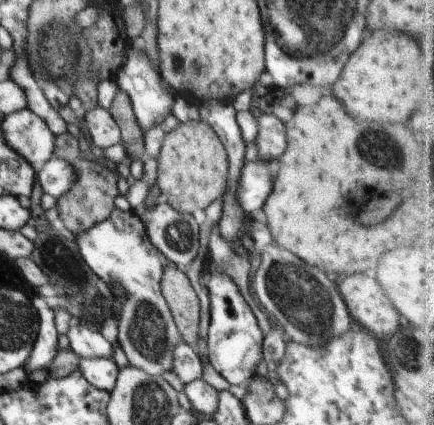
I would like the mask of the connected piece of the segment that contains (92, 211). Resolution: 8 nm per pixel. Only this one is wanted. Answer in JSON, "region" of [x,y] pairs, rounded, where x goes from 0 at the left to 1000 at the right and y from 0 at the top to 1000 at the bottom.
{"region":[[[152,311],[143,318],[131,318],[124,341],[122,369],[157,381],[171,395],[171,407],[175,409],[175,426],[161,447],[129,471],[136,511],[154,541],[173,553],[187,551],[217,534],[224,525],[251,513],[251,506],[263,496],[263,466],[274,459],[270,421],[235,376],[207,381],[194,374],[180,346],[180,327],[168,322],[164,313]]]}

